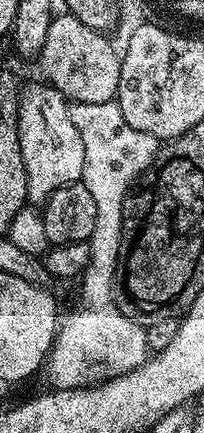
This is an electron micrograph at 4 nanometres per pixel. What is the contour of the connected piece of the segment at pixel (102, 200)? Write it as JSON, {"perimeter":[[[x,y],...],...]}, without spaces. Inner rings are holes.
{"perimeter":[[[72,103],[69,104],[68,110],[74,127],[78,127],[78,135],[82,135],[82,147],[86,151],[82,184],[86,187],[86,191],[90,191],[90,196],[94,198],[94,208],[98,210],[98,216],[94,223],[94,231],[88,240],[90,263],[84,269],[84,276],[78,281],[80,302],[77,303],[76,309],[70,310],[65,317],[63,314],[62,324],[57,326],[55,339],[52,341],[52,350],[44,365],[44,376],[46,375],[46,379],[50,383],[49,386],[58,390],[81,389],[89,386],[96,379],[94,377],[97,369],[102,366],[110,371],[109,373],[114,372],[119,375],[144,366],[150,358],[147,328],[134,324],[130,319],[126,319],[126,315],[122,315],[122,311],[118,311],[116,306],[118,297],[117,294],[112,294],[112,288],[118,285],[117,277],[122,256],[120,240],[124,237],[126,202],[133,192],[133,190],[131,191],[132,184],[136,180],[139,182],[147,174],[152,167],[152,162],[156,159],[156,154],[162,148],[159,137],[146,135],[146,131],[134,131],[134,127],[130,127],[130,123],[126,123],[126,119],[122,119],[120,106],[115,103],[107,105]]]}

